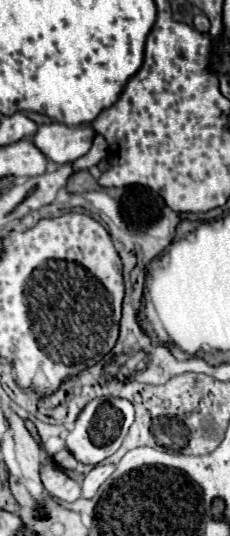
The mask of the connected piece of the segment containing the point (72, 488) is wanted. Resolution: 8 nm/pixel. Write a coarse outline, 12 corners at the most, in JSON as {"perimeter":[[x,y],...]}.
{"perimeter":[[54,464],[42,468],[46,490],[66,502],[78,500],[80,484]]}

